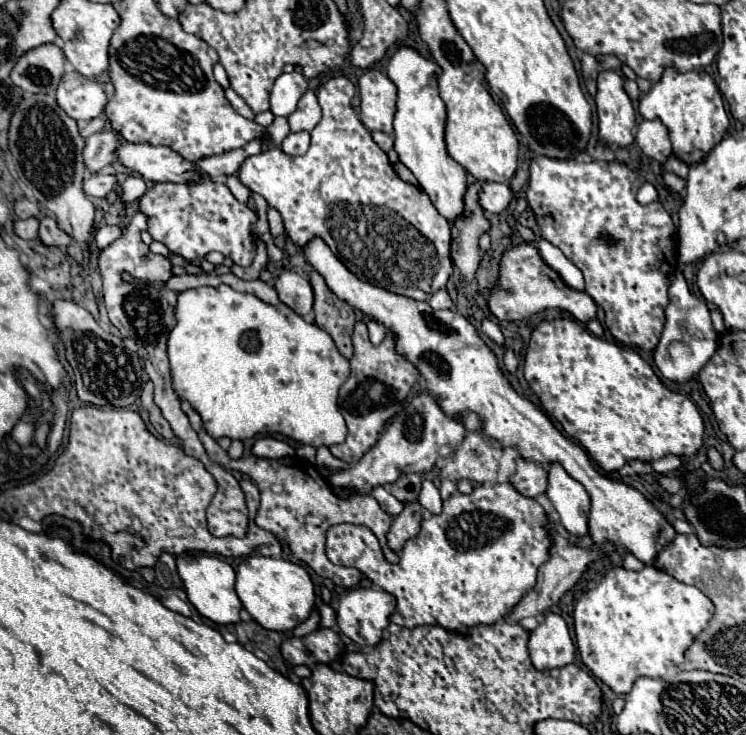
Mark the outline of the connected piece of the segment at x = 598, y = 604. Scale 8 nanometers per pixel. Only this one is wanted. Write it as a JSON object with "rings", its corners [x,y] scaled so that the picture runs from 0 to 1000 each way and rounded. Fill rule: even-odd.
{"rings":[[[867,769],[862,777],[840,777],[835,771],[822,771],[808,782],[798,801],[790,801],[779,810],[768,829],[771,845],[771,869],[782,905],[811,932],[822,937],[827,946],[838,946],[846,940],[854,921],[891,921],[894,913],[905,910],[916,902],[916,888],[929,875],[929,869],[945,856],[950,848],[950,837],[956,837],[956,820],[950,820],[948,810],[926,796],[910,793],[902,785],[881,777]]]}

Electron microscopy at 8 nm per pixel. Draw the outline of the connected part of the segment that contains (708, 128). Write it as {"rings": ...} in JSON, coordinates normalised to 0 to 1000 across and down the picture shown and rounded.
{"rings":[[[894,91],[889,105],[865,127],[857,137],[857,154],[865,162],[886,162],[897,176],[897,189],[902,195],[902,211],[908,211],[921,224],[937,222],[950,211],[950,205],[969,189],[977,159],[969,146],[966,127],[958,110],[945,97],[913,99],[908,91]]]}

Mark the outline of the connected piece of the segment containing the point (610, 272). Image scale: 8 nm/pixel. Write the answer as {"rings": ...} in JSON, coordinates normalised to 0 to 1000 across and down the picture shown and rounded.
{"rings":[[[717,214],[712,219],[712,241],[706,257],[706,276],[723,306],[723,322],[749,336],[784,377],[784,399],[795,404],[811,423],[811,442],[819,456],[835,469],[854,469],[862,478],[875,478],[891,445],[891,418],[897,412],[897,371],[908,355],[891,341],[902,341],[905,306],[886,276],[857,279],[851,265],[865,244],[849,235],[830,219],[790,219]]]}

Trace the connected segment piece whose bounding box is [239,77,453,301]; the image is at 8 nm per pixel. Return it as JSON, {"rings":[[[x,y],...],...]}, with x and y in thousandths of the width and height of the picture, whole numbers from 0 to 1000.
{"rings":[[[446,105],[441,107],[438,113],[433,113],[428,121],[425,121],[425,135],[428,135],[428,143],[433,148],[433,159],[430,165],[422,170],[422,176],[417,178],[417,197],[414,197],[414,205],[403,214],[390,214],[390,211],[358,211],[358,205],[342,211],[342,214],[334,214],[323,230],[320,230],[320,244],[328,254],[334,254],[336,260],[347,263],[355,268],[355,273],[361,276],[361,282],[371,284],[379,295],[379,306],[382,306],[382,314],[385,320],[390,322],[390,328],[395,333],[403,336],[403,331],[409,331],[409,325],[417,325],[420,320],[430,320],[436,325],[436,331],[441,331],[444,341],[468,363],[468,369],[473,369],[481,380],[503,388],[503,390],[513,390],[524,399],[532,399],[532,401],[543,401],[543,404],[551,404],[551,407],[559,407],[559,410],[575,410],[575,404],[580,399],[586,399],[588,393],[597,393],[599,388],[599,380],[607,369],[607,358],[605,358],[605,350],[602,350],[602,331],[605,331],[605,309],[599,303],[599,298],[591,298],[591,293],[586,293],[586,287],[580,287],[580,279],[575,276],[575,268],[570,265],[570,260],[564,260],[559,252],[551,252],[551,249],[543,249],[540,244],[535,244],[535,238],[529,235],[529,230],[524,227],[521,216],[519,216],[519,208],[497,189],[495,178],[487,173],[487,167],[481,165],[479,154],[473,151],[471,146],[471,135],[476,132],[476,116],[465,107],[465,105]]]}

